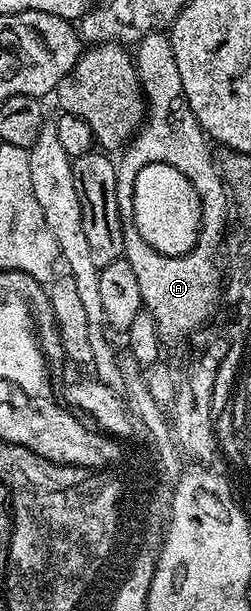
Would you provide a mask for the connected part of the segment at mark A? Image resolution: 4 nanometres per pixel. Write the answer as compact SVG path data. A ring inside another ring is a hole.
M159 30L144 35L135 45L135 62L141 89L145 92L147 110L141 126L137 128L133 138L120 152L121 160L118 158L115 163L117 168L117 212L121 218L121 232L123 233L123 258L131 265L131 270L139 281L139 293L144 310L155 321L158 336L162 340L181 339L184 335L195 334L212 317L217 303L219 307L223 299L223 279L221 283L221 271L217 268L217 250L221 247L221 234L225 231L225 191L227 192L227 187L218 172L214 156L209 156L210 140L183 93L183 80L179 77L179 65L175 65L175 49L171 49L168 34L164 30ZM152 163L162 163L179 169L198 194L201 206L201 227L198 229L197 243L186 255L164 256L163 253L157 252L140 236L139 229L136 228L133 220L132 193L135 177L144 166Z

